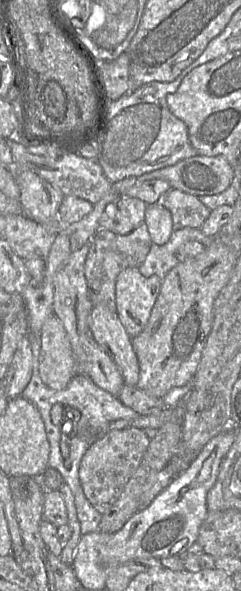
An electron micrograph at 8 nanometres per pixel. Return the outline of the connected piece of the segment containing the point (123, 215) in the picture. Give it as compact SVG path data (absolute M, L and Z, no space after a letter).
M120 196L108 204L99 220L99 227L126 235L145 220L148 205L138 198Z

